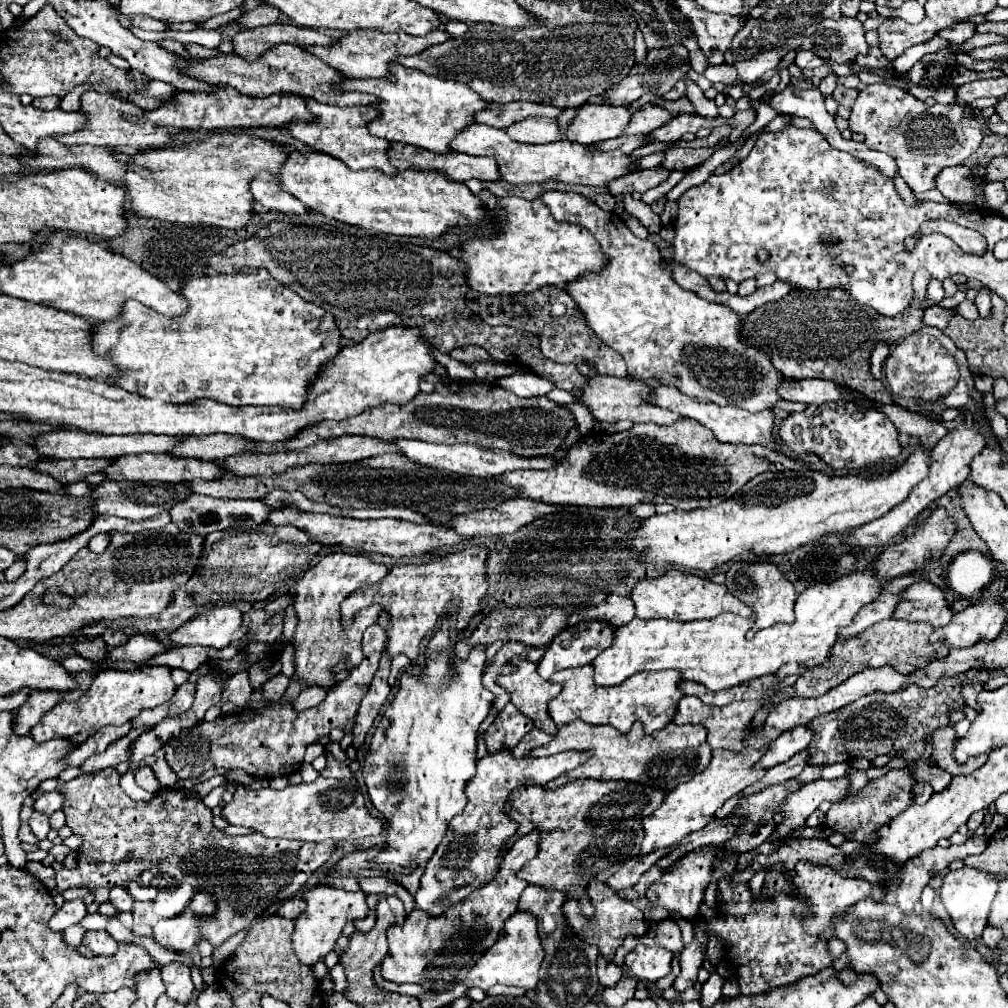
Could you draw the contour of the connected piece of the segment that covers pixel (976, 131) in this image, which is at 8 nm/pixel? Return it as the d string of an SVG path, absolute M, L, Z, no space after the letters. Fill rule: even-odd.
M871 84L859 92L851 110L849 128L865 136L867 148L887 152L895 158L899 176L915 194L935 188L935 176L947 166L963 164L983 140L979 120L969 114L969 104L955 100L949 106L927 108L923 100L885 84Z

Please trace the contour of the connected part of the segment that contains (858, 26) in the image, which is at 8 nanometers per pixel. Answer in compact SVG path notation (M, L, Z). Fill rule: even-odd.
M841 16L839 20L823 20L817 30L807 36L801 50L813 50L819 58L837 64L853 62L859 54L869 52L863 24L857 18Z

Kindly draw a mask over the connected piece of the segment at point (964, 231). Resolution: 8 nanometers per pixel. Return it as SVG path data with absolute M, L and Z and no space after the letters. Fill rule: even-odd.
M929 220L921 225L919 234L929 235L932 233L943 234L943 236L951 238L967 254L983 256L987 250L985 238L977 230L969 230L969 228L963 228L963 226L947 222L947 220Z

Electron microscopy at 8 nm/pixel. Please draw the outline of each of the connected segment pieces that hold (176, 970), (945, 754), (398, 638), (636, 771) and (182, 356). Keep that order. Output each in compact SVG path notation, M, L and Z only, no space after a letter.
M171 962L161 968L163 984L167 986L167 996L173 1000L187 1004L191 1000L191 994L195 992L195 984L191 980L191 968L181 962Z
M949 724L947 728L941 728L937 730L931 738L929 738L929 744L933 746L933 754L931 754L931 760L935 762L935 766L939 766L941 770L949 772L951 776L965 776L965 774L971 774L975 768L983 766L983 762L987 760L987 754L985 756L979 756L979 758L971 758L967 764L957 764L955 758L953 758L953 744L955 744L957 736L953 732L953 724Z
M467 546L465 550L449 556L435 556L433 562L423 566L393 566L381 582L353 592L341 604L343 624L351 624L357 610L363 610L369 604L379 604L383 612L389 612L385 652L389 654L389 658L405 654L415 664L421 640L427 636L429 630L433 630L437 620L447 614L449 606L455 606L455 620L457 626L461 626L459 630L465 630L471 618L479 614L479 602L487 592L485 558L487 548Z
M571 722L557 726L557 734L553 736L551 744L547 746L537 746L525 754L525 758L537 758L537 756L549 756L557 754L563 750L577 750L577 752L591 752L591 758L581 764L577 770L567 772L559 776L557 780L545 784L543 788L551 790L557 788L569 780L575 778L593 778L593 780L627 780L627 782L637 782L637 784L651 784L661 790L673 790L681 782L687 782L693 778L697 772L703 772L711 760L711 748L705 740L707 732L701 726L689 726L685 728L685 744L679 744L679 750L675 752L663 752L659 748L661 738L667 740L667 736L673 736L675 728L671 730L671 724L659 732L653 732L653 736L647 736L643 732L643 726L637 722L629 734L617 732L613 726L589 726L585 722Z
M245 268L241 270L239 274L209 274L209 276L203 276L203 278L195 278L195 280L189 280L183 284L181 288L181 294L189 300L191 308L179 316L179 318L167 318L143 304L135 304L135 300L129 300L125 304L125 312L117 318L117 320L111 320L111 322L99 322L95 324L95 336L93 336L93 350L99 354L99 356L105 356L111 360L115 360L115 364L119 368L123 368L123 376L119 380L115 380L113 384L127 390L127 392L139 392L141 396L147 396L147 398L159 398L163 402L171 402L171 404L187 404L189 400L215 400L215 402L221 402L221 404L231 404L231 406L283 406L283 408L291 408L291 410L301 410L305 400L307 400L307 394L309 394L309 388L311 388L311 382L317 378L319 370L335 358L335 354L341 352L341 330L339 326L335 324L335 318L331 312L311 304L311 302L305 302L301 296L297 296L293 290L289 290L287 286L283 286L281 282L273 280L271 274L263 268Z

